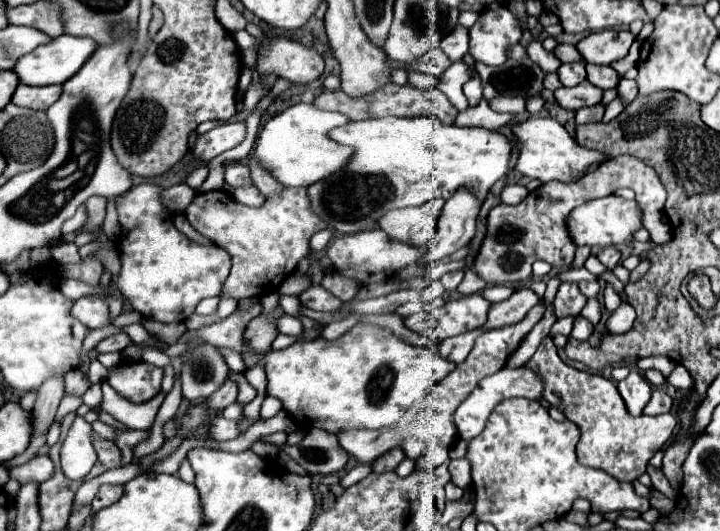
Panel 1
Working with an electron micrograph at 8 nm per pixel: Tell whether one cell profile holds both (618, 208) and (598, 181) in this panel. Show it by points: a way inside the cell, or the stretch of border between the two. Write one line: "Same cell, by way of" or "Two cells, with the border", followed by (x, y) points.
Two cells, with the border (577, 248), (577, 245), (569, 236), (567, 226), (569, 214), (580, 205), (594, 199), (615, 194)

